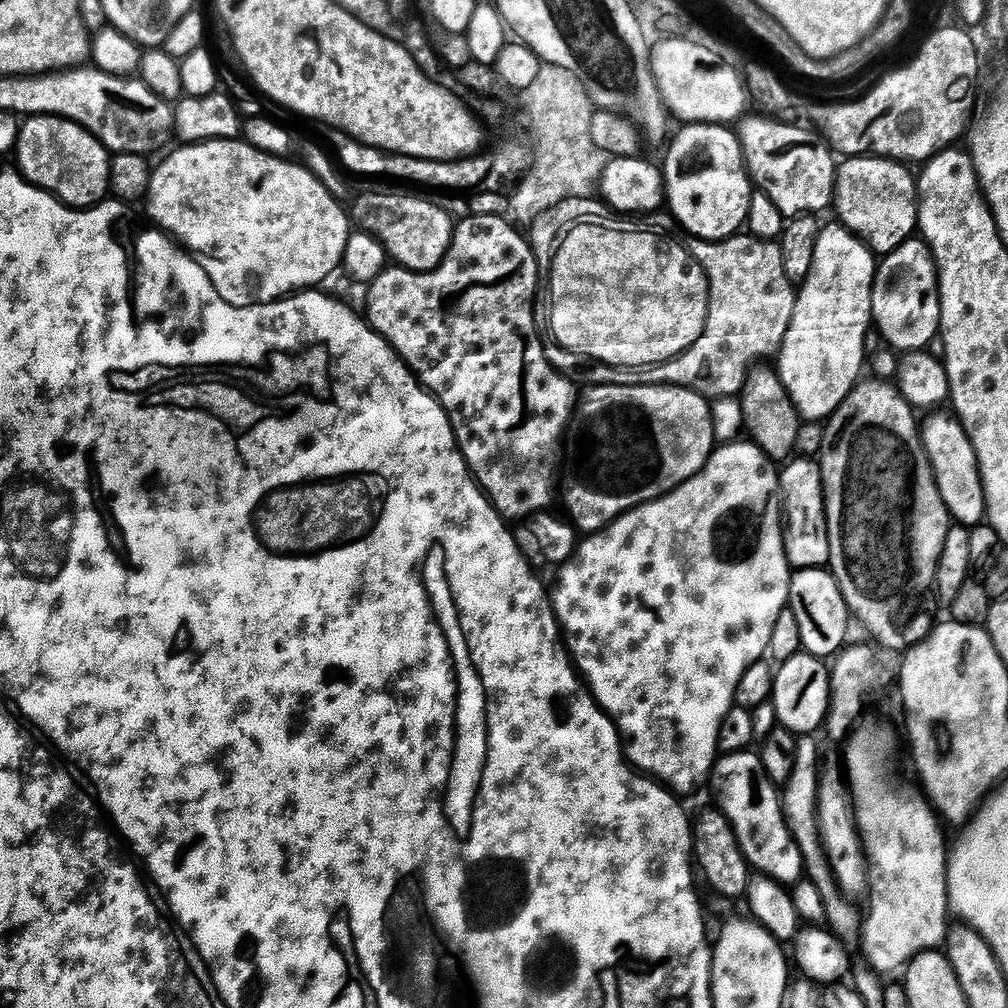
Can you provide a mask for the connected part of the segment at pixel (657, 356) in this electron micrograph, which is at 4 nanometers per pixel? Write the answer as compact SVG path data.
M577 222L566 232L557 243L552 264L552 336L560 340L564 348L577 352L580 356L589 356L590 361L597 365L614 367L630 367L632 369L651 369L653 366L667 364L668 361L681 356L703 333L704 325L708 323L709 285L707 274L702 265L691 255L683 243L667 240L656 232L639 232L636 228L611 228L608 224L584 224Z

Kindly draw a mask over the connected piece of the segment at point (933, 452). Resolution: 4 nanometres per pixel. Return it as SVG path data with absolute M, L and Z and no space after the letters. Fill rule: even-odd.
M955 415L932 416L922 424L922 443L924 455L932 464L937 488L942 502L948 508L951 519L957 525L973 526L986 516L984 503L984 484L980 480L980 463L972 445L968 431L962 427Z

